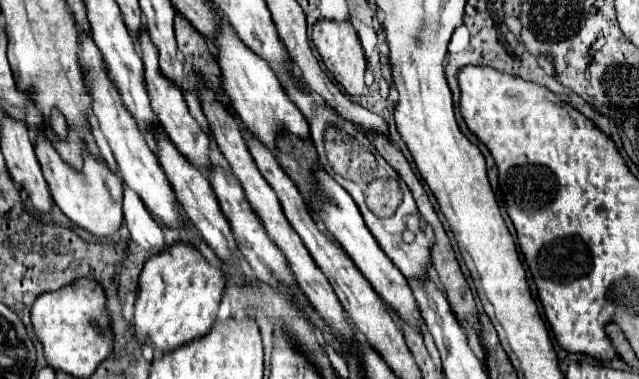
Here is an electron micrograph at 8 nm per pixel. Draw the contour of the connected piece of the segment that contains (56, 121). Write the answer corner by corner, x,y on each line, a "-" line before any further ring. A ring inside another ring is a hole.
53,113
49,123
51,123
51,129
53,129
59,137
65,137
65,135
67,135
67,123
63,121
63,115
61,115
61,113

